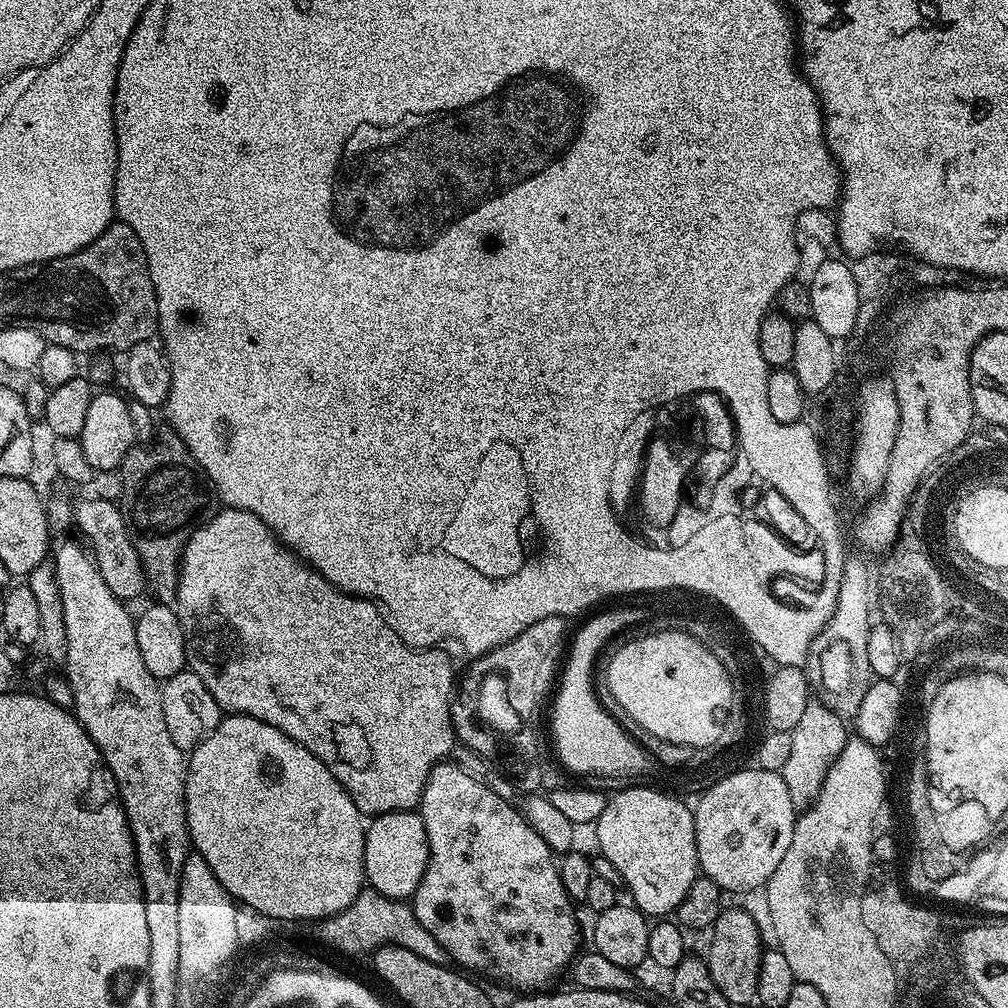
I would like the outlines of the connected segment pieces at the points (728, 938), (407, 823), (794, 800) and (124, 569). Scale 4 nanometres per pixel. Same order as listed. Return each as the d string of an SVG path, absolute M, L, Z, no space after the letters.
M735 906L721 911L715 924L710 929L712 942L708 946L706 963L718 990L726 994L729 1005L753 1003L756 1000L758 970L762 955L761 931L754 918Z
M419 811L387 812L375 817L364 834L364 879L371 891L407 901L418 890L428 865L426 826Z
M810 702L798 721L798 726L791 730L794 750L790 750L782 775L786 782L786 790L790 790L790 802L798 810L812 807L826 782L830 766L848 744L850 728L847 723L844 725L843 719L845 720L845 717L827 703Z
M89 498L77 499L74 504L74 524L88 535L87 543L100 551L98 563L102 578L106 578L106 586L114 590L119 600L133 602L146 592L144 567L140 561L140 551L136 549L136 541L130 531L130 525L121 509L110 501Z

